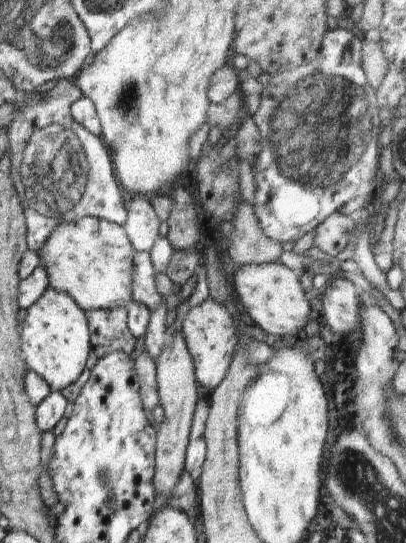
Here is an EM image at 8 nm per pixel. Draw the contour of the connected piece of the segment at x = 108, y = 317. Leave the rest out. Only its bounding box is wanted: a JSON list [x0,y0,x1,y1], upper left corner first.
[86,304,137,358]

